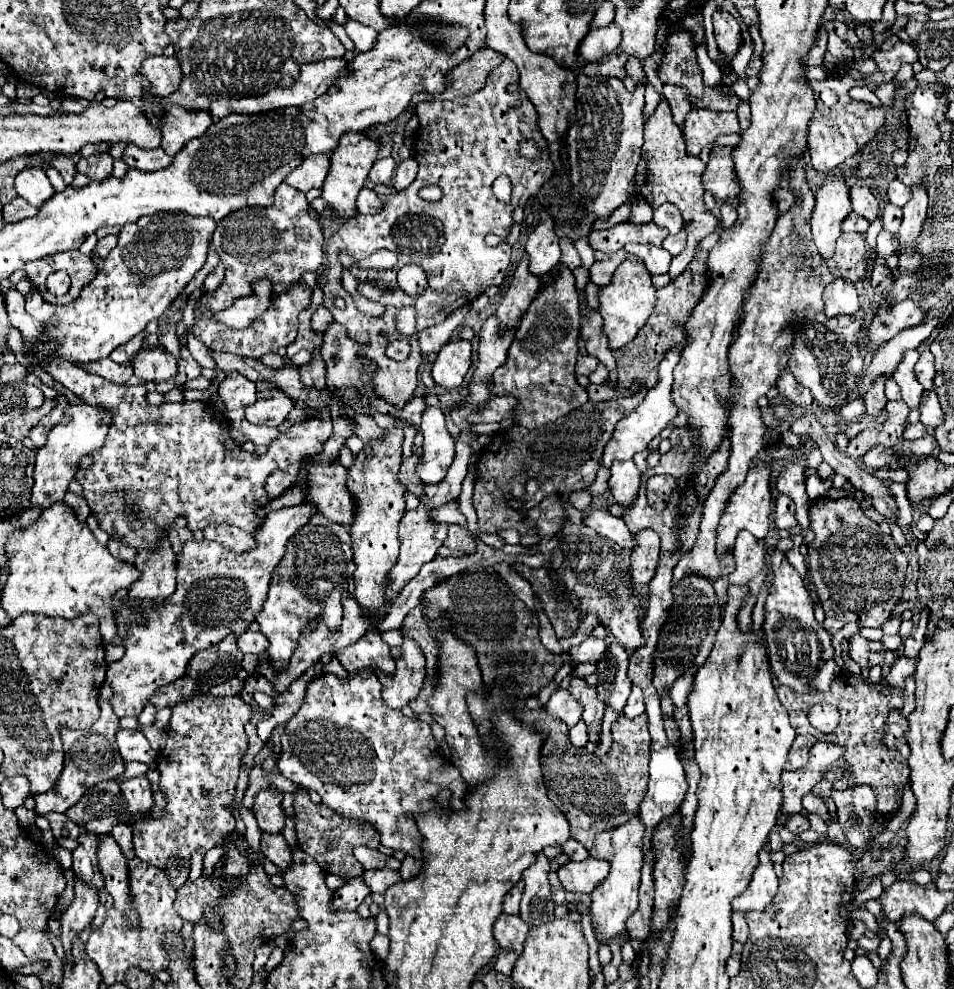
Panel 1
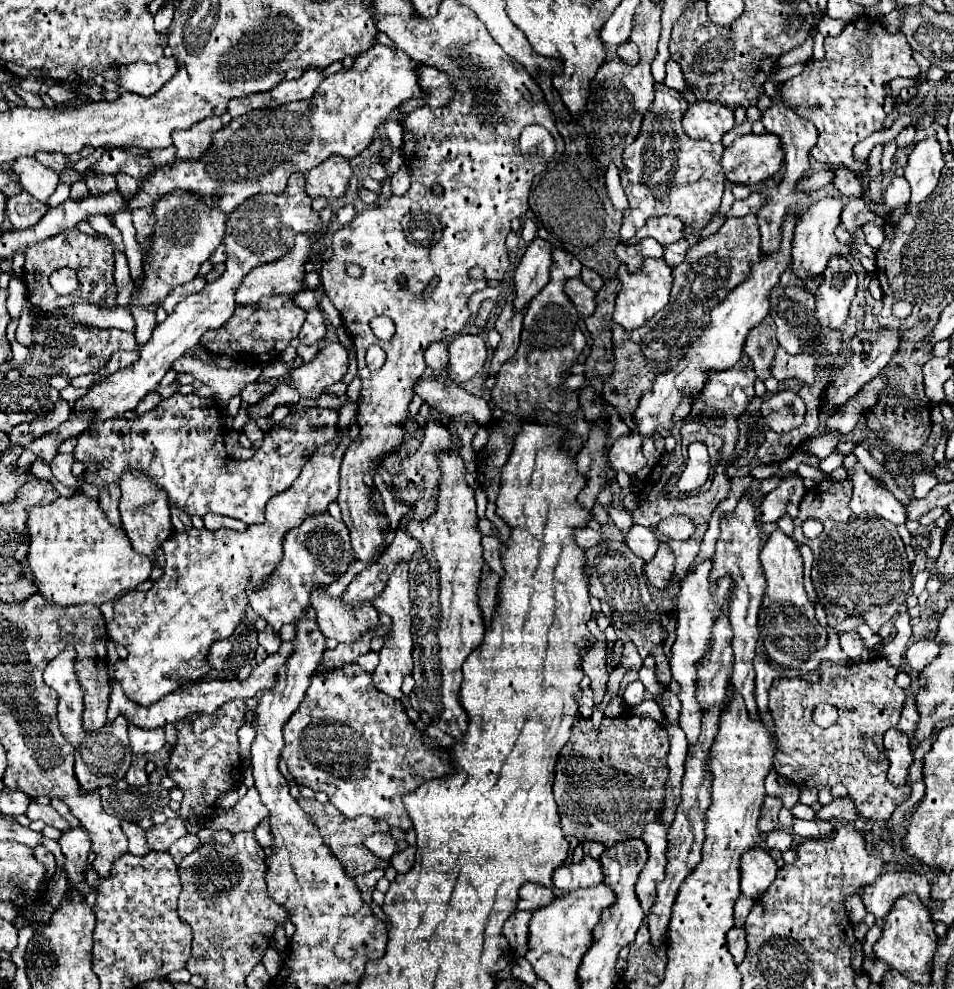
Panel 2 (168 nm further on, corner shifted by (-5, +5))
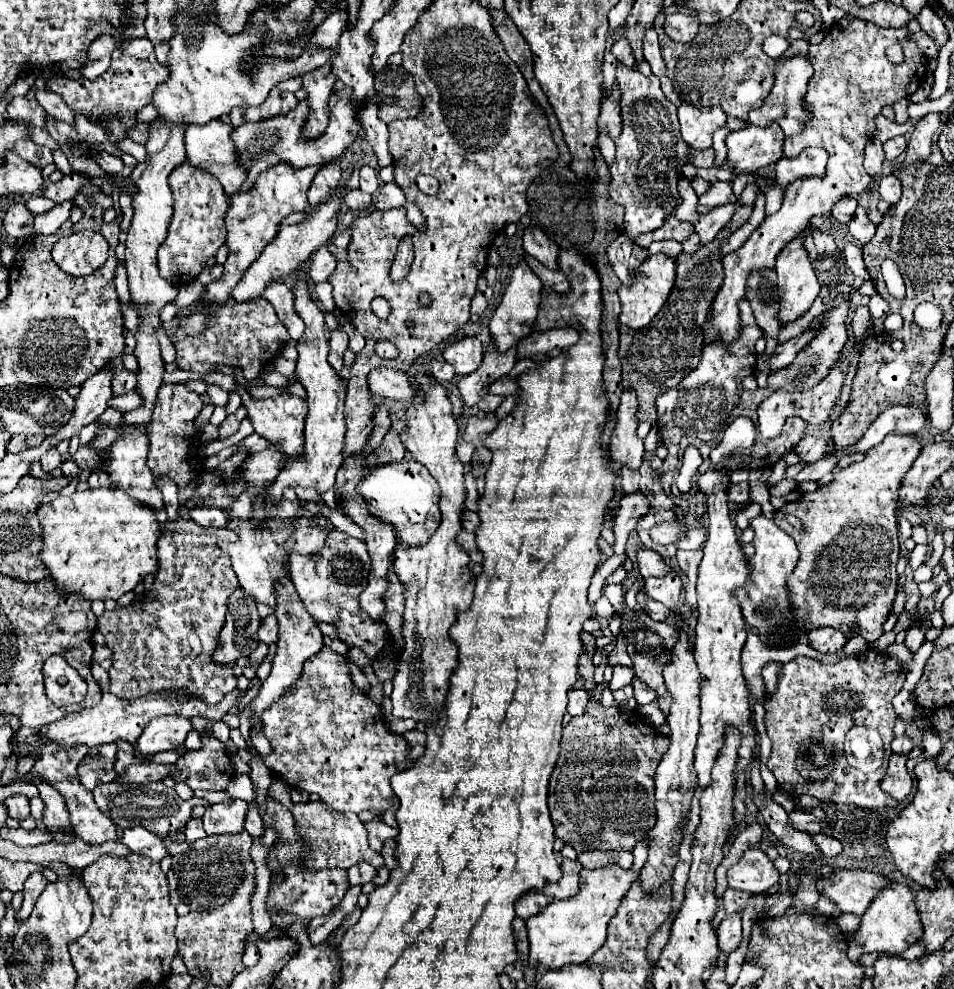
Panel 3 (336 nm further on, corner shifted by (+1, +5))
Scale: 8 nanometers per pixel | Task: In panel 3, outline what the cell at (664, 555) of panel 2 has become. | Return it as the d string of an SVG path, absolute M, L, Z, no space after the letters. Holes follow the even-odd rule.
M672 571L670 575L666 577L650 577L646 579L646 585L644 585L646 593L650 599L654 601L660 601L662 605L666 605L670 611L674 611L678 607L678 601L680 601L680 593L682 593L682 581L680 577Z

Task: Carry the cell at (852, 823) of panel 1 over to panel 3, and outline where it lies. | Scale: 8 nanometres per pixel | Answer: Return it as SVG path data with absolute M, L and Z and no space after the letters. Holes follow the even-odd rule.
M792 811L788 817L788 825L794 827L796 831L804 831L808 835L816 835L822 829L822 823L810 813L810 811Z

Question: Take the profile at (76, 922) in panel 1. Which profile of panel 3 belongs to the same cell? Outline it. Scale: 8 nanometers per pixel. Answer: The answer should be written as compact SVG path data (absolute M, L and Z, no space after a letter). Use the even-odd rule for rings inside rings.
M36 781L36 787L38 787L38 795L40 799L44 801L44 825L48 829L54 831L54 841L56 843L68 843L72 841L72 837L66 837L66 833L62 833L62 829L68 829L70 827L70 821L68 821L68 809L66 809L66 803L62 801L62 795L52 787L52 785L46 785L46 781Z

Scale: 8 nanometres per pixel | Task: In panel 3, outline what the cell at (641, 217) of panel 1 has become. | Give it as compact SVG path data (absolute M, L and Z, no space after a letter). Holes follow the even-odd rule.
M602 133L598 141L600 141L600 153L602 153L604 161L606 161L608 165L612 165L610 161L614 161L614 141L610 139L608 133Z

